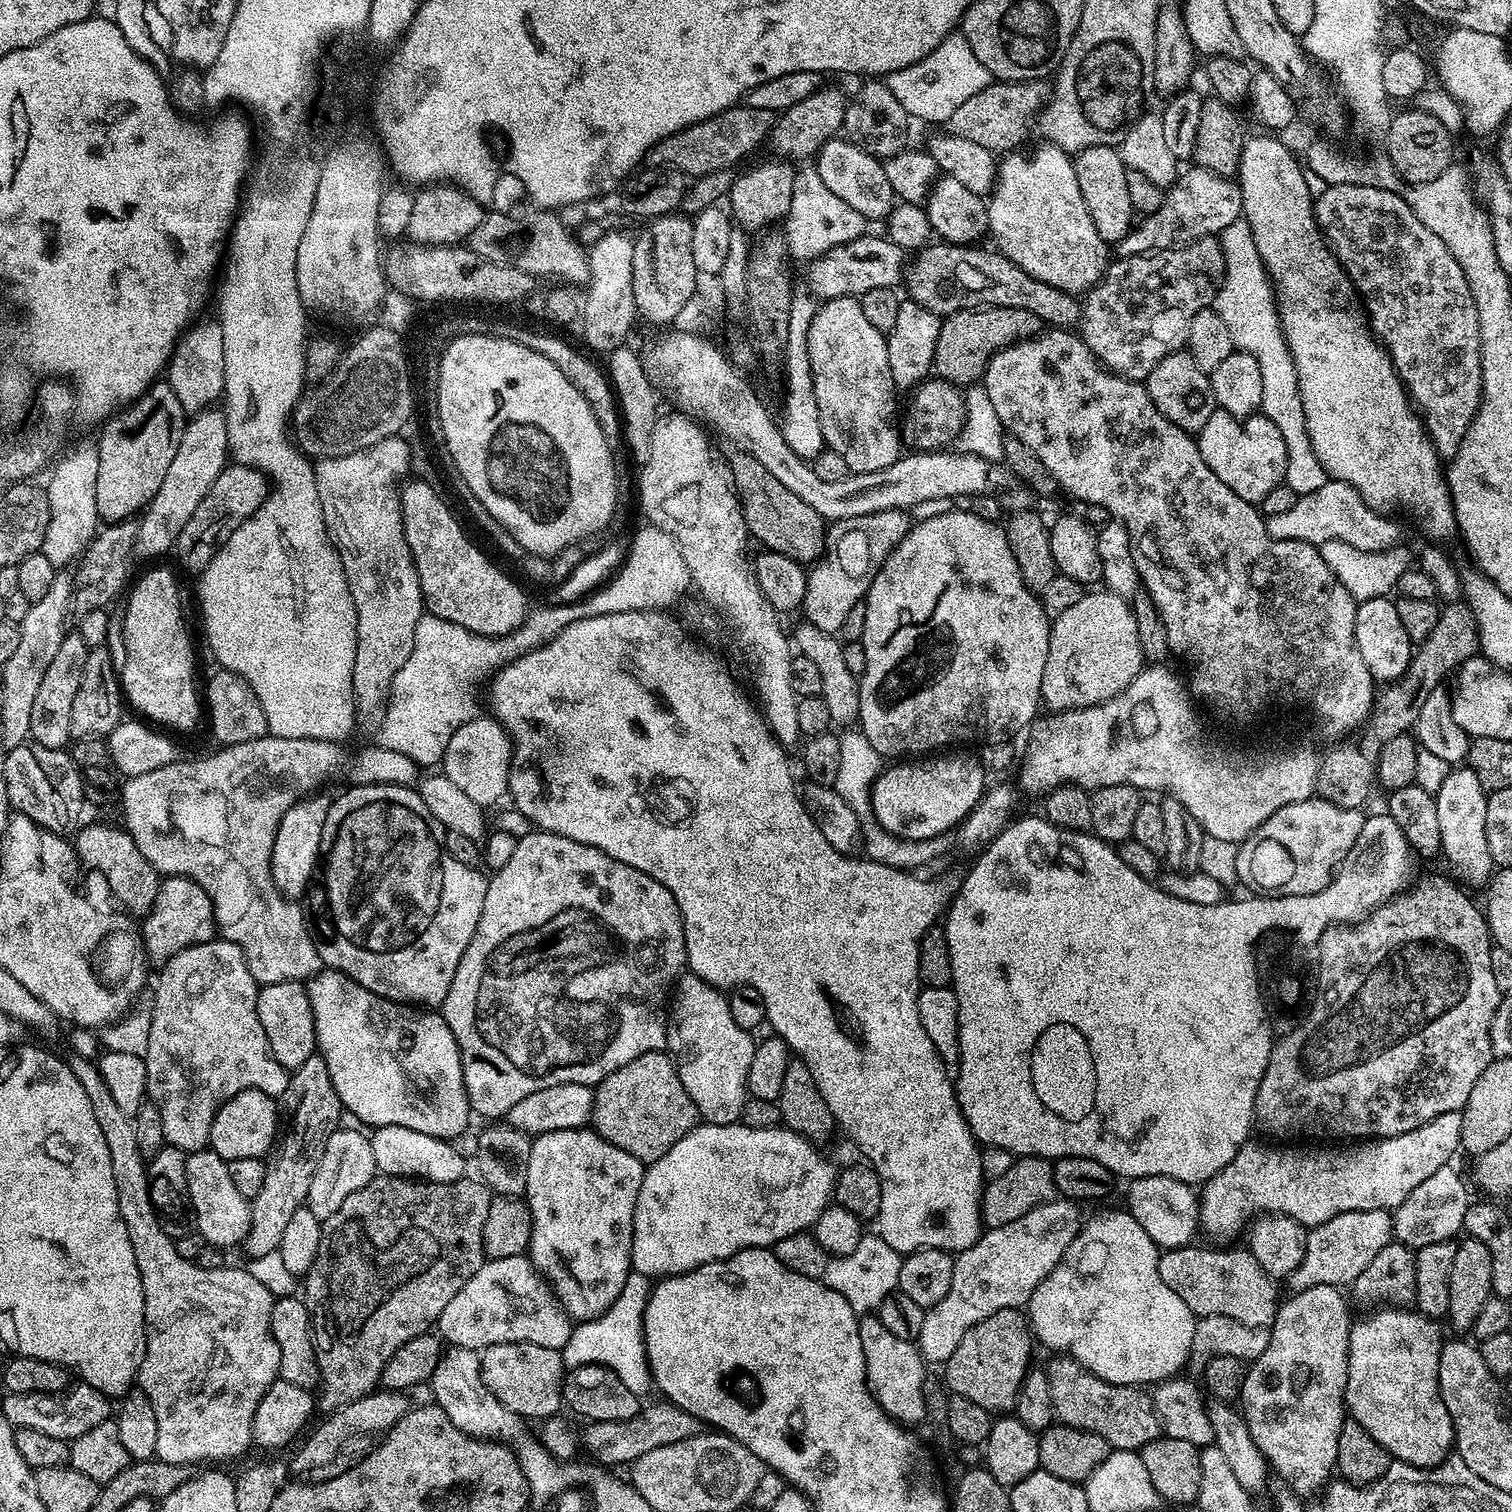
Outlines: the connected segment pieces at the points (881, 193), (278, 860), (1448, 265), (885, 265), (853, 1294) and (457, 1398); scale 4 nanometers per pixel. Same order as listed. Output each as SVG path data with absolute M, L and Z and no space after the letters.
M833 138L826 141L816 153L814 167L822 182L826 182L826 188L832 194L838 194L838 198L842 198L851 208L858 210L865 221L887 221L894 207L894 193L879 159L864 152L847 138Z
M309 794L303 800L297 800L293 808L286 810L274 838L272 877L276 888L289 898L303 897L309 891L318 867L322 826L326 822L330 803L329 797L320 795L324 794Z
M1333 184L1323 190L1325 192L1321 196L1319 193L1314 200L1320 231L1348 273L1353 289L1364 295L1368 303L1366 319L1370 331L1387 348L1388 357L1392 359L1404 389L1424 421L1424 431L1432 439L1432 445L1441 457L1451 458L1480 415L1484 394L1480 323L1470 282L1466 282L1466 274L1462 274L1458 258L1446 250L1446 242L1442 242L1434 230L1426 230L1426 226L1422 226L1418 214L1410 210L1399 191L1391 192L1365 184Z
M859 236L857 240L851 240L849 244L840 244L831 252L819 257L811 265L812 273L808 276L809 282L812 283L811 295L825 302L839 296L859 298L866 294L866 290L896 288L906 272L906 252L893 240L880 236Z
M866 1234L853 1253L829 1259L823 1281L846 1298L857 1314L868 1314L880 1306L882 1298L899 1287L902 1260L901 1253L896 1252L881 1236Z
M449 1347L440 1357L430 1387L436 1395L435 1403L448 1415L450 1422L454 1422L454 1426L458 1426L467 1436L497 1442L513 1442L519 1438L522 1417L498 1402L492 1391L485 1388L484 1379L480 1377L480 1356L473 1349Z

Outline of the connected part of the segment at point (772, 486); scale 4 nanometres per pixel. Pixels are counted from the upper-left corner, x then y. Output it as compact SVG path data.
M732 450L726 459L733 488L740 498L740 509L744 511L744 521L753 541L761 540L769 552L781 552L786 558L797 560L799 564L812 566L825 555L824 525L826 520L818 510L786 490L777 478L766 470L748 452Z

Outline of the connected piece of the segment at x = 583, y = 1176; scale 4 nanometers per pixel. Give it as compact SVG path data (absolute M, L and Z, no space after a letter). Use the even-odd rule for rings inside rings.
M588 1126L544 1132L532 1140L524 1191L532 1215L532 1233L528 1235L526 1255L573 1321L598 1319L618 1294L622 1294L622 1286L626 1286L626 1278L633 1271L634 1210L638 1190L642 1190L645 1167L634 1154L618 1150L618 1146L606 1142Z

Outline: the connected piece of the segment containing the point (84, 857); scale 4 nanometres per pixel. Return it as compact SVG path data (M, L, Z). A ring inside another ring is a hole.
M85 823L74 836L74 851L79 863L85 864L85 869L103 874L113 897L117 901L120 899L130 911L147 913L160 893L161 873L145 858L142 850L138 850L128 831L118 826L107 828L104 824L87 824Z

